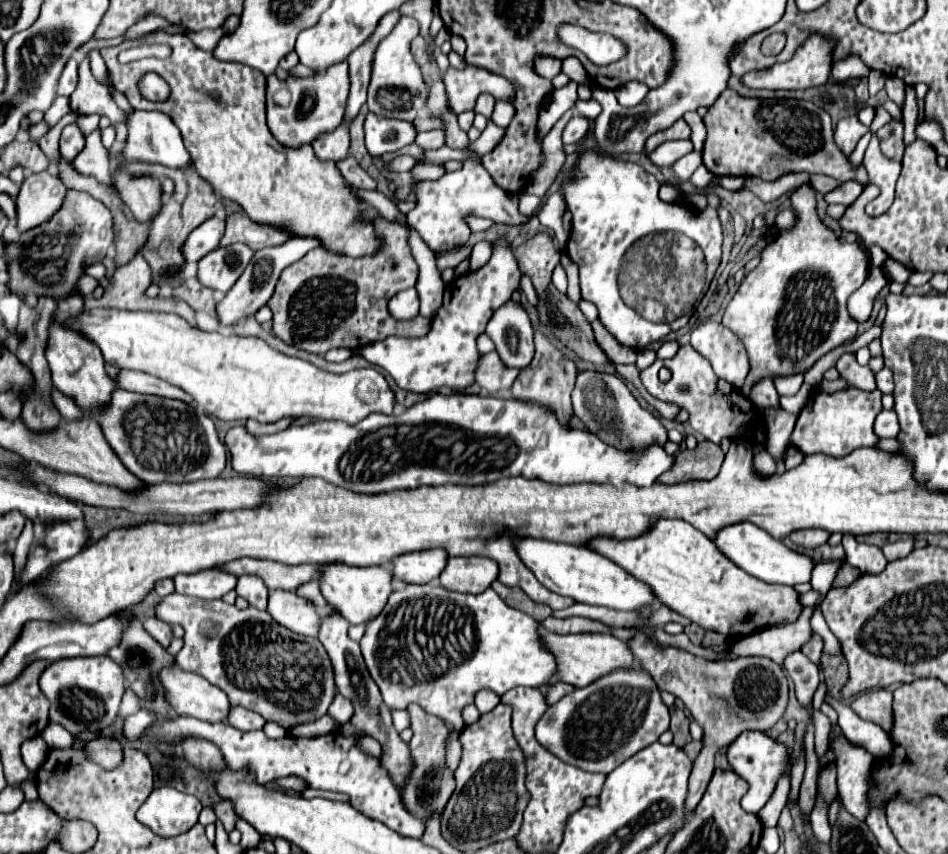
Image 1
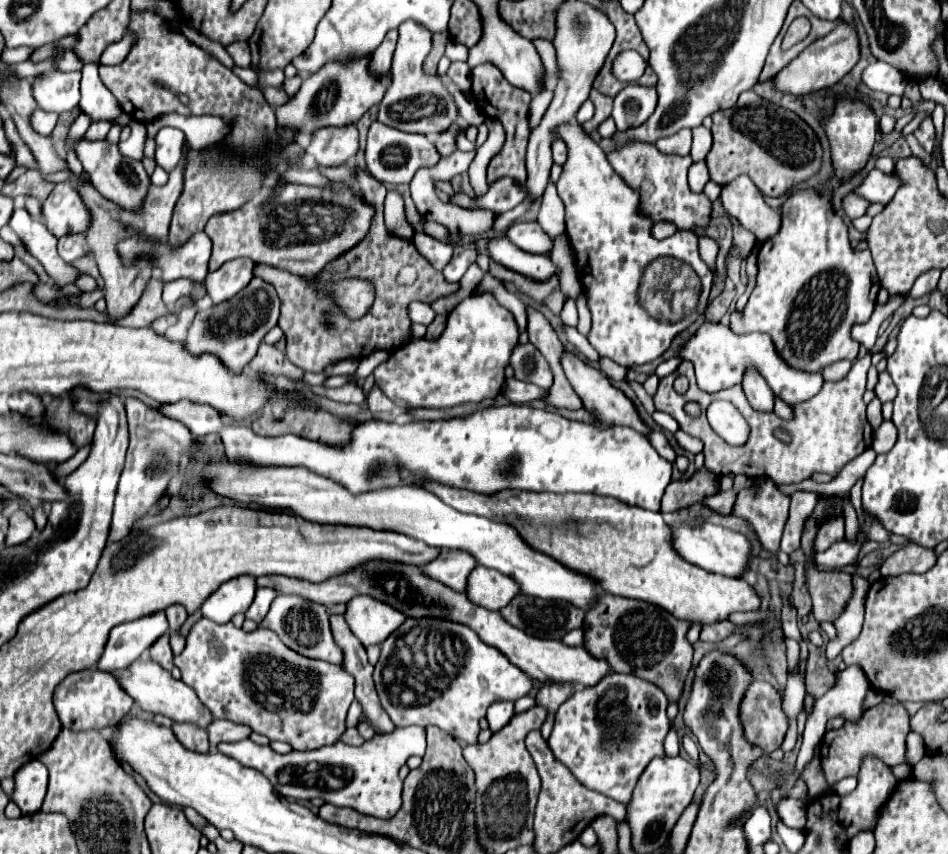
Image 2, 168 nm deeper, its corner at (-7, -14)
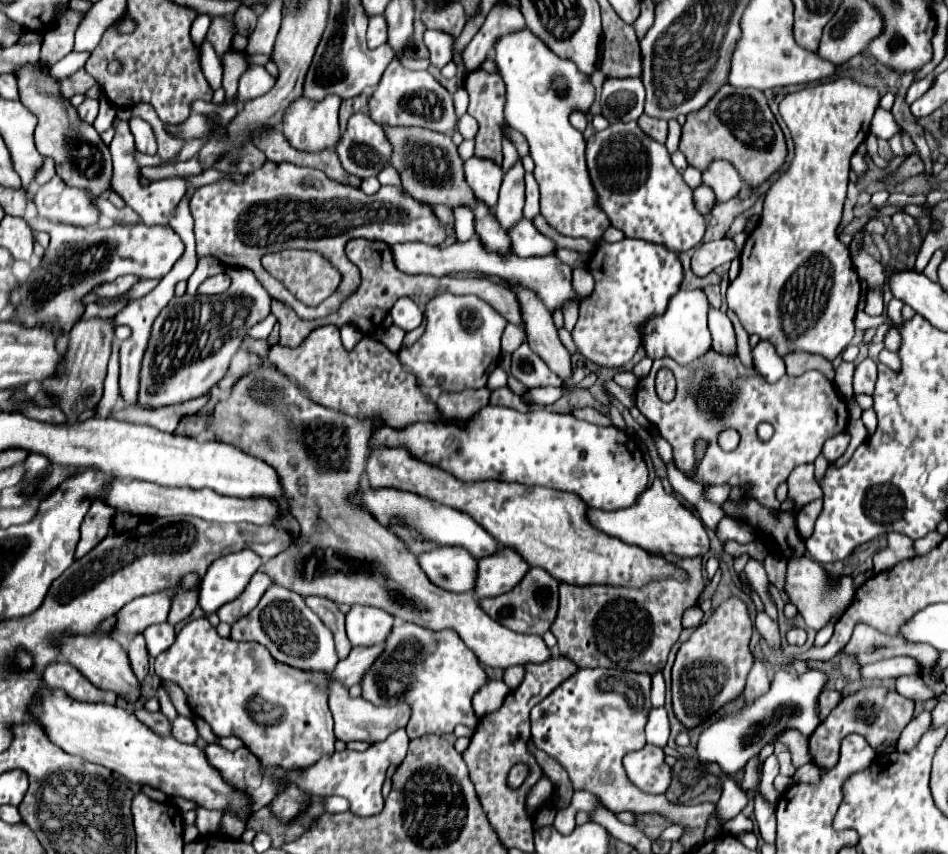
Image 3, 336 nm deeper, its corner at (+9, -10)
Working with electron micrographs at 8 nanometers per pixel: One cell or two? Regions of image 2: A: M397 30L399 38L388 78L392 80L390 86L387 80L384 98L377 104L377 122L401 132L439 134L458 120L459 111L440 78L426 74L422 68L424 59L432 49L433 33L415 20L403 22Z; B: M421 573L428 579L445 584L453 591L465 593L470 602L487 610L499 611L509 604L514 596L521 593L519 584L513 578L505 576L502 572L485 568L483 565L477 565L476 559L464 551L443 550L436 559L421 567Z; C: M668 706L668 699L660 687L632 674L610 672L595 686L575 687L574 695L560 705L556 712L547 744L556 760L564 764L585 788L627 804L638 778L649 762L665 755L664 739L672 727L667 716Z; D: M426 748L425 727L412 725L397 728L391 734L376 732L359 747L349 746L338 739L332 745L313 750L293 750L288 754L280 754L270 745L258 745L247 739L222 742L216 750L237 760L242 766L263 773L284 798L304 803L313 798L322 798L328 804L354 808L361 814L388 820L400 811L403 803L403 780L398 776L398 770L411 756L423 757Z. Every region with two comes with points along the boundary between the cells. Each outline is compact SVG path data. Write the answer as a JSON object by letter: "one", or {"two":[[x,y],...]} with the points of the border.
{"A":"one","B":{"two":[[476,564],[467,575],[464,585],[465,592]]},"C":"one","D":"one"}

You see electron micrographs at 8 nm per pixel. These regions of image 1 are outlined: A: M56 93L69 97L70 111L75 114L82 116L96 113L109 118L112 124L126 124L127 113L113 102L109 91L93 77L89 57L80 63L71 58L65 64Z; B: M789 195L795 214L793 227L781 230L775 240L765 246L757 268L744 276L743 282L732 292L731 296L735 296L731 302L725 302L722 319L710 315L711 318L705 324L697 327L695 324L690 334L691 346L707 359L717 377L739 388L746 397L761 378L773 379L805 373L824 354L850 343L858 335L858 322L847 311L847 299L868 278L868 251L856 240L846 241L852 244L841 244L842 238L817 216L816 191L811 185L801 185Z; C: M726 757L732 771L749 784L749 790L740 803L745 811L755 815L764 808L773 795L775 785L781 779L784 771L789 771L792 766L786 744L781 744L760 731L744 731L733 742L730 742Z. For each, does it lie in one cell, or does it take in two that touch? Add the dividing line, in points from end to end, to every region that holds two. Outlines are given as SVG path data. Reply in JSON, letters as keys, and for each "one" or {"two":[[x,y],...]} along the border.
{"A":{"two":[[78,63],[77,83],[69,97]]},"B":{"two":[[721,320],[743,343],[747,352],[749,370],[740,389]]},"C":"one"}

